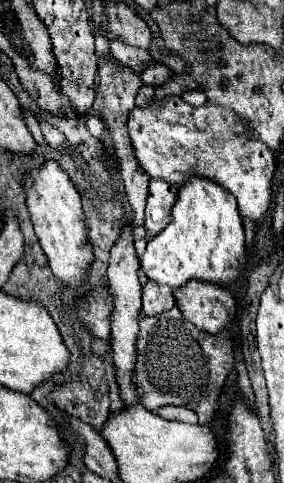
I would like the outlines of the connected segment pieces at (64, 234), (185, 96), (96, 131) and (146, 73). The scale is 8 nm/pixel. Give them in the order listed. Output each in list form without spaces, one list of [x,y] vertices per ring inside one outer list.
[[[53,158],[45,160],[39,168],[31,168],[23,174],[23,190],[25,204],[35,226],[35,234],[39,244],[49,260],[51,272],[67,286],[79,286],[89,270],[93,260],[91,246],[87,244],[87,226],[85,214],[81,210],[81,198],[75,186],[71,184],[67,172]]]
[[[187,90],[187,92],[183,92],[181,100],[187,102],[187,104],[191,104],[191,106],[203,106],[207,102],[205,94],[199,92],[199,90]]]
[[[89,116],[85,124],[87,124],[87,130],[91,132],[91,136],[95,136],[99,140],[105,140],[107,130],[105,130],[105,124],[103,124],[103,118],[101,116]]]
[[[147,64],[143,66],[143,70],[139,72],[139,78],[143,84],[151,84],[151,86],[159,86],[161,82],[165,82],[173,72],[163,66],[163,64]]]

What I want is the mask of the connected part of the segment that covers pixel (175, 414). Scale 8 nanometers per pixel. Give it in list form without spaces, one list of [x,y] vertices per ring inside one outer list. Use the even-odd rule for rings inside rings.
[[[163,406],[163,408],[157,408],[155,414],[167,418],[167,420],[177,420],[177,422],[187,422],[187,424],[197,422],[197,414],[185,406]]]

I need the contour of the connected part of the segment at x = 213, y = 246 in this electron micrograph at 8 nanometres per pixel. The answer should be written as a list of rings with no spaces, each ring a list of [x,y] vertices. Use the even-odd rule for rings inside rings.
[[[191,176],[179,186],[177,200],[171,208],[171,222],[161,234],[147,242],[145,254],[139,258],[139,270],[147,280],[157,280],[157,284],[169,284],[173,288],[197,278],[213,284],[231,284],[239,272],[239,258],[245,254],[245,234],[241,224],[241,214],[237,210],[237,200],[231,192],[221,188],[215,180],[203,176]]]

